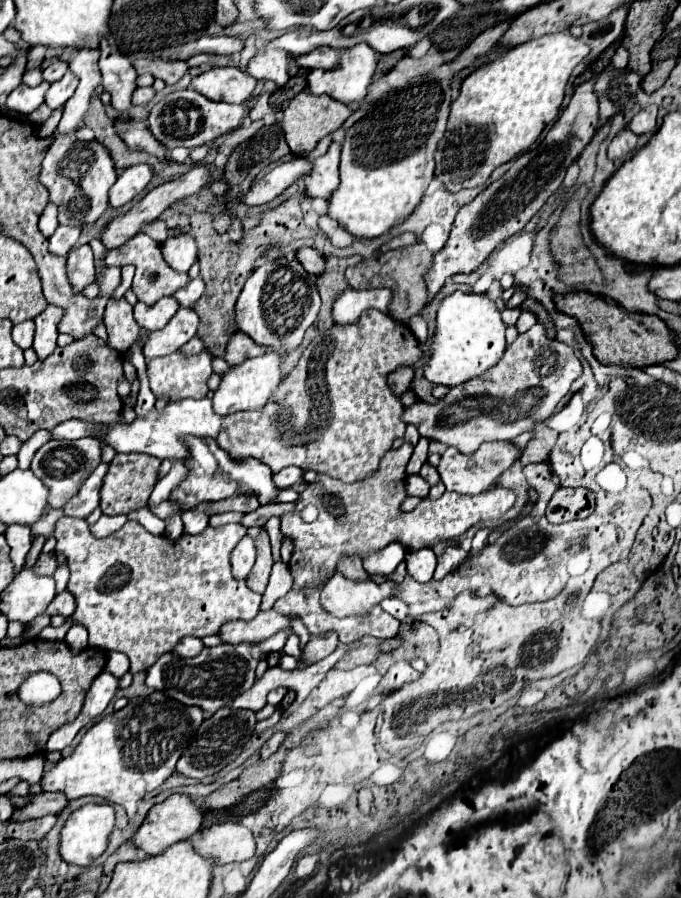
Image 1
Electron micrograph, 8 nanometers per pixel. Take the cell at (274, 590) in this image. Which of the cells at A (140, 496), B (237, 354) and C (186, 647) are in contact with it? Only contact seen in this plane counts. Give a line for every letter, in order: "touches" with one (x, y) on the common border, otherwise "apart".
A: apart
B: apart
C: apart

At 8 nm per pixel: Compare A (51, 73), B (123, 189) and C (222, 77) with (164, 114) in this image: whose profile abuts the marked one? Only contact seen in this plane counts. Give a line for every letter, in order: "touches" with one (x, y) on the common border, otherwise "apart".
A: apart
B: apart
C: touches (212, 99)

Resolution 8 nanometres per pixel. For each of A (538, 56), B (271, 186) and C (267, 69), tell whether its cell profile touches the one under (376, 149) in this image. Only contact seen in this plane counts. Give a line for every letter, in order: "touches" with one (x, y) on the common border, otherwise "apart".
A: touches (441, 139)
B: apart
C: apart

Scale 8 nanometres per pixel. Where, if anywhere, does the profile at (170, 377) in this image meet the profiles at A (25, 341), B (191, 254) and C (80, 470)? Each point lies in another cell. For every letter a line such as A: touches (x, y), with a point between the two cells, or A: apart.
A: apart
B: apart
C: apart

